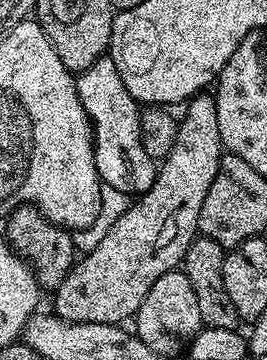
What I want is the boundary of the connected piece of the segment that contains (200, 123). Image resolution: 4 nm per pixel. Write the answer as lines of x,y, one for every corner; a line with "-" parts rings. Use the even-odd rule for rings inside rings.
201,92
190,99
184,109
185,114
178,121
178,132
173,140
173,148
169,156
162,159
151,187
132,201
128,210
102,237
101,244
84,253
72,266
69,276
65,276
62,284
54,290
54,313
65,321
109,325
126,323
126,318
128,321
141,308
141,300
145,300
149,288
153,288
155,281
182,263
189,244
199,234
201,204
205,204
209,184
213,184
213,176
217,176
219,161
223,159
225,151
217,123
214,97

